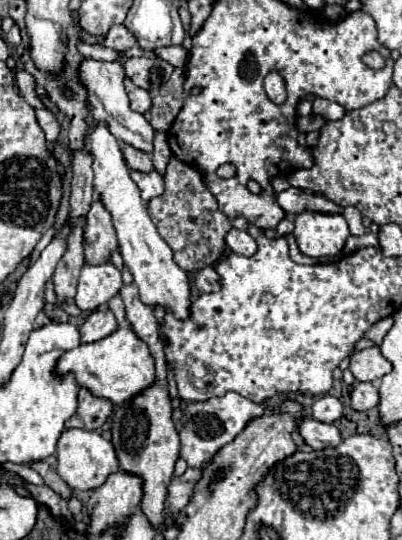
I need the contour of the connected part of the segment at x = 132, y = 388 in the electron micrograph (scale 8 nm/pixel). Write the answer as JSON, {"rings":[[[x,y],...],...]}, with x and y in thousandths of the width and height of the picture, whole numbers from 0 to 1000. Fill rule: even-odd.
{"rings":[[[328,602],[289,609],[264,628],[199,639],[169,654],[159,654],[139,676],[139,691],[159,694],[179,687],[189,698],[189,709],[199,717],[224,720],[244,735],[274,739],[284,750],[303,750],[353,724],[363,724],[388,706],[383,687],[383,661],[368,646],[368,639],[333,617]]]}

